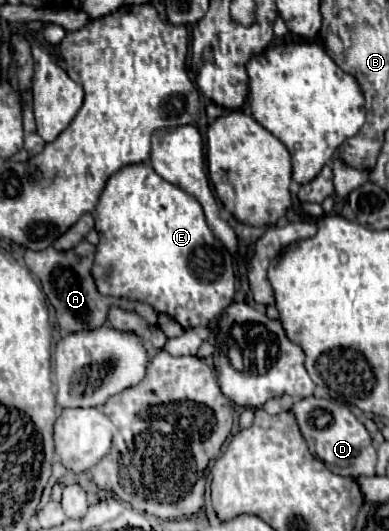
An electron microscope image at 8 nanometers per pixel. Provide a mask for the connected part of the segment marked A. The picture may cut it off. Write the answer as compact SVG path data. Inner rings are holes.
M85 239L67 253L59 253L53 247L47 247L45 251L31 251L31 249L25 251L25 263L37 275L37 279L43 285L43 291L45 291L47 299L55 307L61 331L63 333L77 333L77 331L87 331L87 329L99 329L107 323L107 315L109 315L111 307L119 307L123 311L137 313L151 327L155 327L157 325L157 313L153 311L151 305L137 303L137 301L127 301L127 299L103 297L97 291L97 287L93 283L93 277L91 277L93 255L95 255L95 247Z

